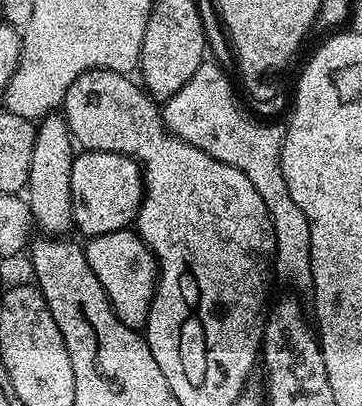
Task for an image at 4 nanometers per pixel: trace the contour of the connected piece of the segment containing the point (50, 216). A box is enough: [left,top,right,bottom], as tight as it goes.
[26,112,74,236]

